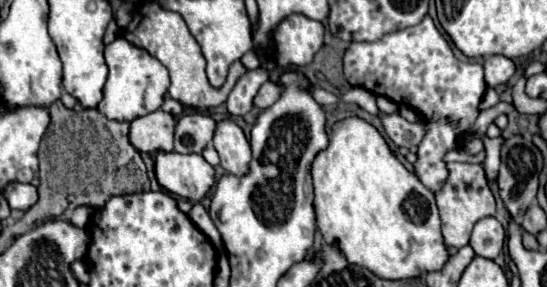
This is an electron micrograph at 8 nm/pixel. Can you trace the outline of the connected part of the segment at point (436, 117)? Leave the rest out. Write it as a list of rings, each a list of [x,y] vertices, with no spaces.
[[[426,16],[420,24],[384,34],[376,42],[352,42],[344,54],[344,76],[352,86],[382,94],[396,104],[408,104],[424,116],[428,134],[420,144],[414,168],[424,186],[438,190],[448,178],[442,156],[446,150],[458,148],[456,134],[460,132],[456,132],[452,122],[458,120],[460,124],[470,126],[478,116],[478,104],[486,92],[482,64],[460,62],[434,20]]]

